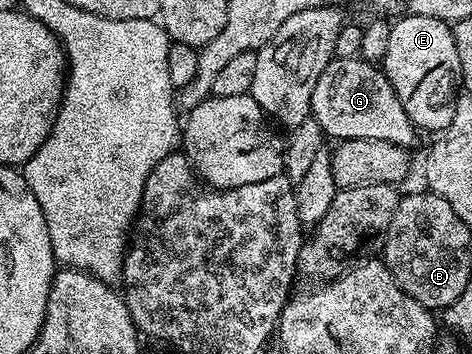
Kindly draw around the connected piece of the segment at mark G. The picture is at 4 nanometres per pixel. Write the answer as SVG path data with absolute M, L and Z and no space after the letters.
M337 56L326 66L312 91L310 110L324 135L334 136L337 142L379 139L409 150L419 136L419 129L407 118L407 112L384 71L376 63L362 60L360 56Z

